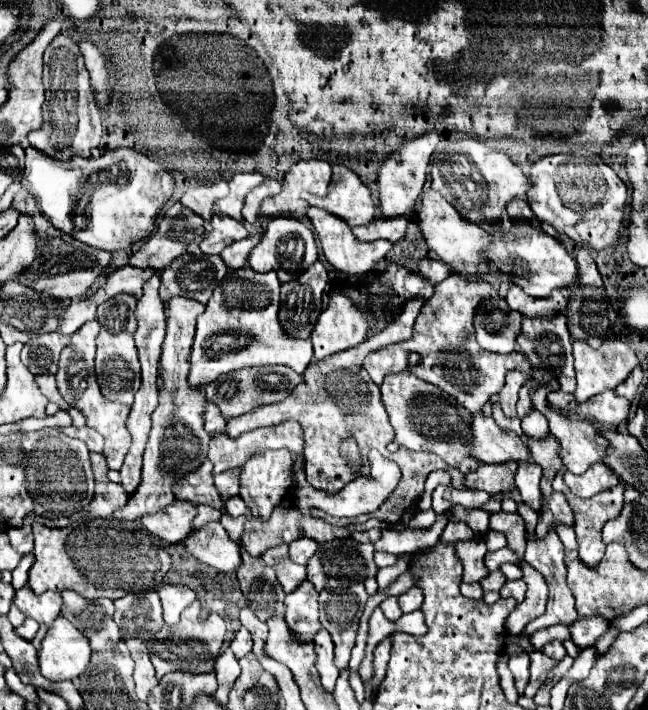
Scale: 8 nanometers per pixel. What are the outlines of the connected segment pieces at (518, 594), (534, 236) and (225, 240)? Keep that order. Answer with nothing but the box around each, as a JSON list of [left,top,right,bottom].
[[499,580,527,602],[491,218,577,298],[199,214,249,254]]

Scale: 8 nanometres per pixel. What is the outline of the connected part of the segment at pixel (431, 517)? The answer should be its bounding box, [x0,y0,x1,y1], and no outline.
[409,508,437,529]

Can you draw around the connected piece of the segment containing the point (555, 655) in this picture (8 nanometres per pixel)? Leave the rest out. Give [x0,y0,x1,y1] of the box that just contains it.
[543,642,565,660]

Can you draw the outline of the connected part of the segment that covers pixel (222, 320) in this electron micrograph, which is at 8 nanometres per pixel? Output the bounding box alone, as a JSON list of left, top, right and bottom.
[187,266,313,388]

